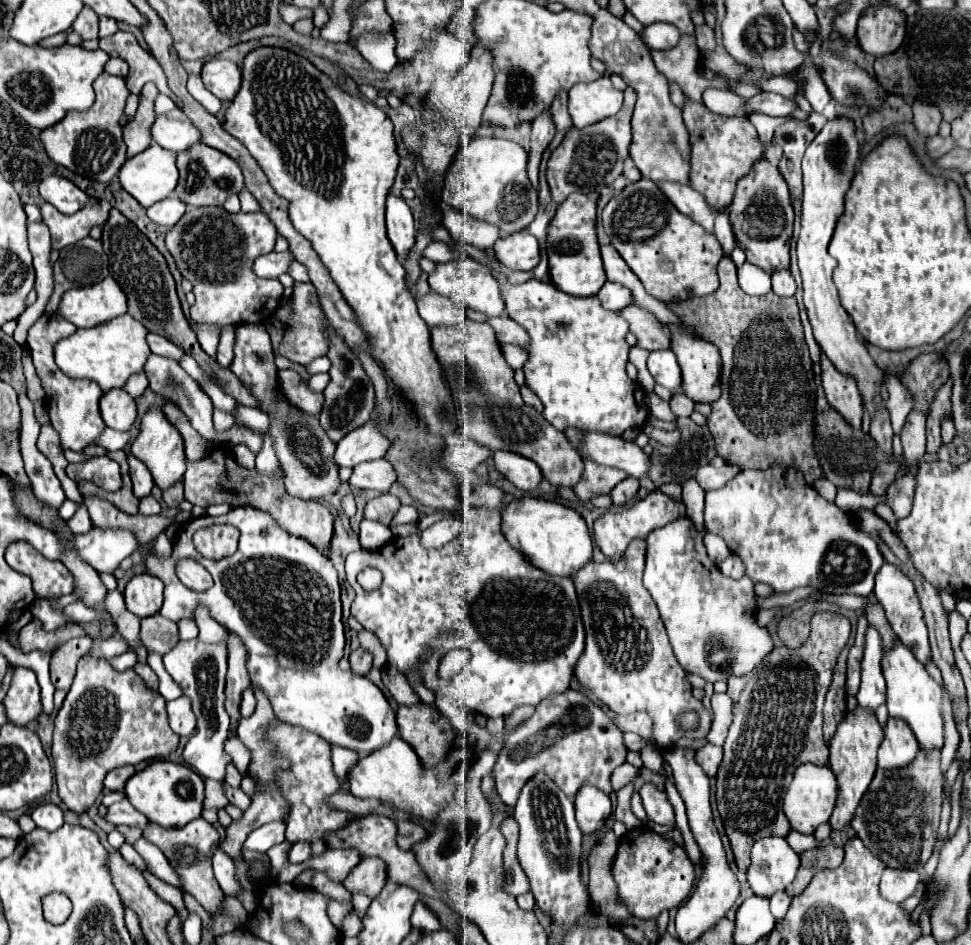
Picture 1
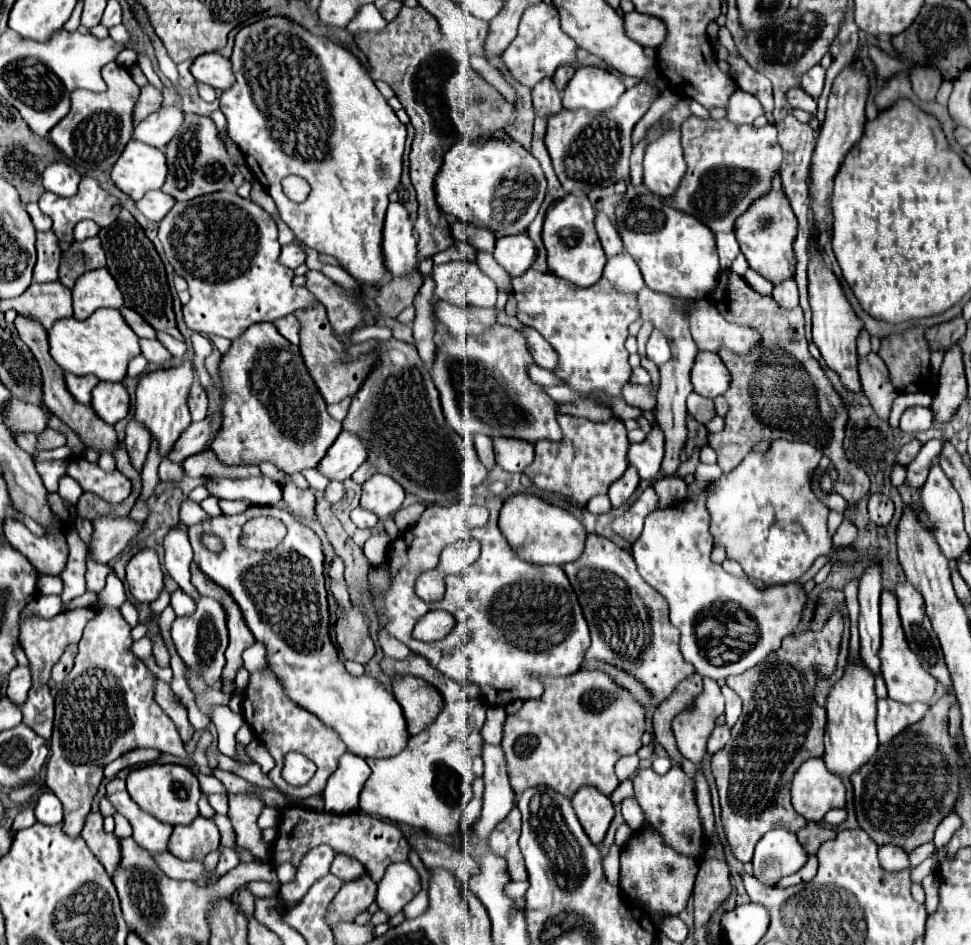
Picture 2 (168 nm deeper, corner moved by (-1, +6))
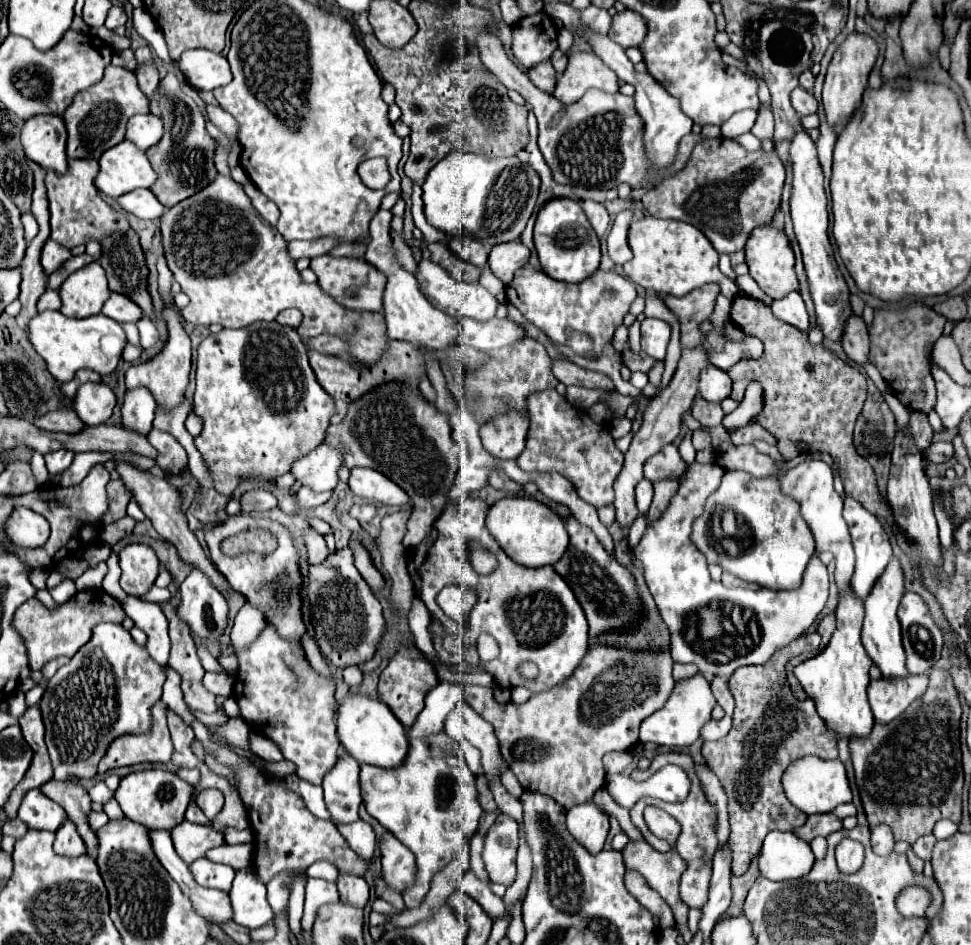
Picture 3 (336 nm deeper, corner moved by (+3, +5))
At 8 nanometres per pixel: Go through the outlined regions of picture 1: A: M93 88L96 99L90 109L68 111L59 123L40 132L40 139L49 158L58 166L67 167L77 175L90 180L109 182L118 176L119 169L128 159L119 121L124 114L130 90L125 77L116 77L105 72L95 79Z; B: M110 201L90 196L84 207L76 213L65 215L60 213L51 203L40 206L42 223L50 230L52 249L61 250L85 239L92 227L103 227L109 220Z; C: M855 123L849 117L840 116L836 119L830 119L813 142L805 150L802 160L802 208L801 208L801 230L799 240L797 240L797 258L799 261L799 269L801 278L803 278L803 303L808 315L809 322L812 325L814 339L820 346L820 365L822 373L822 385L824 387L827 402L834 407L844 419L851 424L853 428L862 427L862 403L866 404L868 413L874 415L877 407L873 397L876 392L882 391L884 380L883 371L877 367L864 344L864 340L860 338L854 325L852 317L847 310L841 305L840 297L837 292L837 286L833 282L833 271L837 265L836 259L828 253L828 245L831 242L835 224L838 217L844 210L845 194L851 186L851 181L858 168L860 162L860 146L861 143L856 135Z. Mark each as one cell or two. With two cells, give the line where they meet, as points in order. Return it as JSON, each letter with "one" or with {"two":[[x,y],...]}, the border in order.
{"A":"one","B":"one","C":{"two":[[821,351],[839,370],[849,374],[856,381],[857,388],[864,401]]}}

